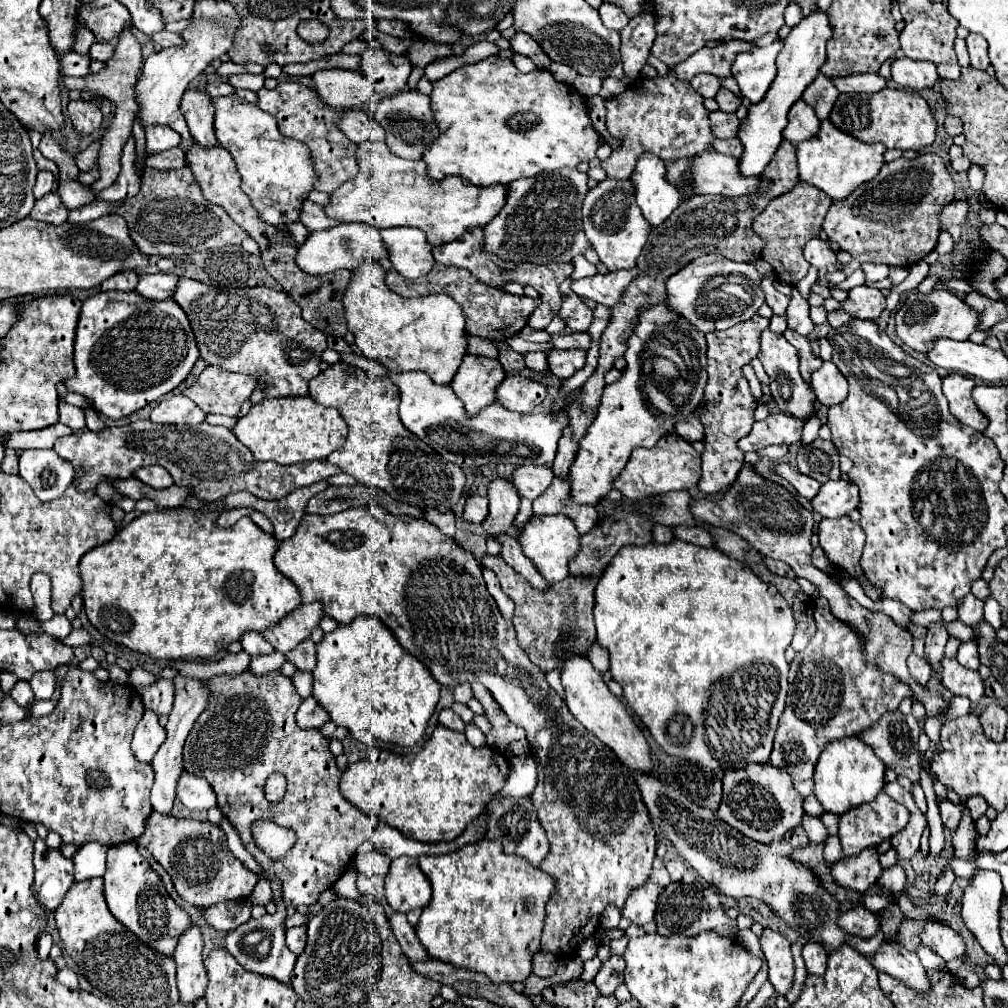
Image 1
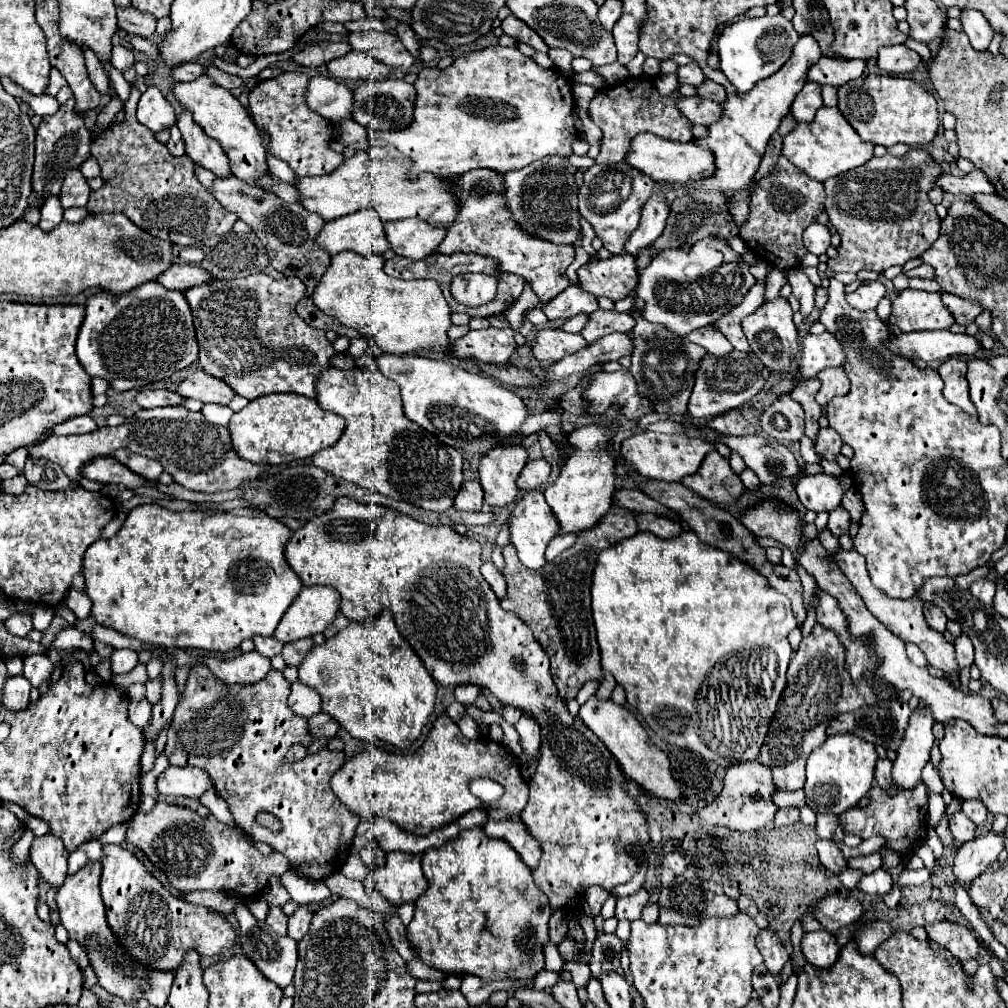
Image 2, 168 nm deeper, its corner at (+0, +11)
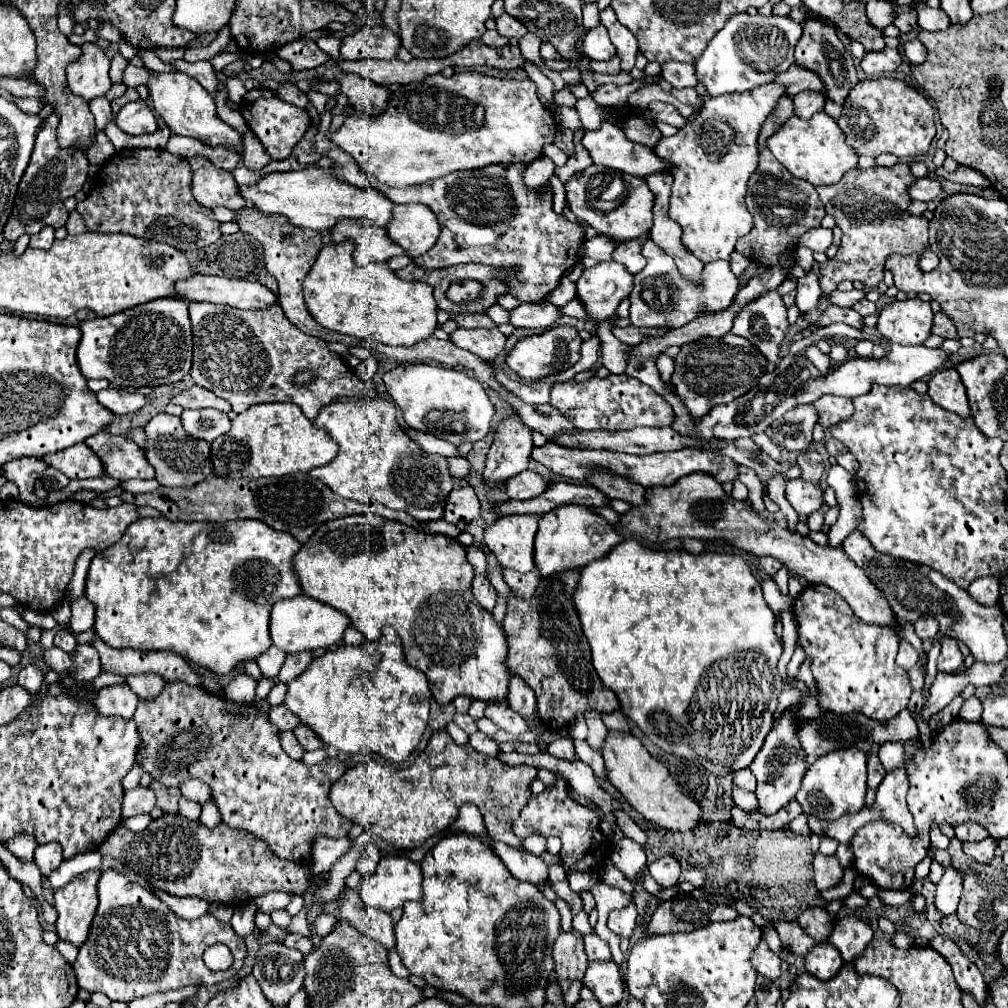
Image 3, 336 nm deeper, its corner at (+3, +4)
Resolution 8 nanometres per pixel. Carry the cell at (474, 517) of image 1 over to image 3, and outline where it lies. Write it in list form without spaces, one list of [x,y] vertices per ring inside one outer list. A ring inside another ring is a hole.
[[[471,485],[453,489],[445,503],[443,519],[447,523],[469,523],[479,517],[479,499]]]

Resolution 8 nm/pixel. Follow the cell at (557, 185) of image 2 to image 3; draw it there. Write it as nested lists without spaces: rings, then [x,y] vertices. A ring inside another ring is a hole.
[[[541,155],[539,159],[535,159],[527,169],[525,169],[525,173],[523,173],[523,181],[527,183],[527,187],[543,187],[543,185],[547,185],[549,183],[549,177],[553,175],[553,171],[555,171],[555,163],[549,159],[549,157],[545,157],[545,155]]]

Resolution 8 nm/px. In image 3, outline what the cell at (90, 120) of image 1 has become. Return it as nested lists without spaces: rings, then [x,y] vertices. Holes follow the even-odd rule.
[[[53,113],[49,115],[35,139],[35,147],[31,153],[31,161],[21,177],[19,191],[15,197],[13,211],[7,219],[7,225],[3,229],[3,241],[15,243],[21,235],[35,235],[45,225],[59,229],[65,227],[69,219],[69,211],[65,209],[65,199],[73,197],[77,191],[81,191],[85,177],[87,177],[87,157],[79,149],[61,149],[55,139],[55,127],[59,125],[59,117]]]

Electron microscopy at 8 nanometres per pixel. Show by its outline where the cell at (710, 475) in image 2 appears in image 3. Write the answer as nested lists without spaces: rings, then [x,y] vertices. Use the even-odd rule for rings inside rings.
[[[695,473],[679,479],[679,483],[671,487],[645,489],[645,503],[631,505],[627,513],[621,513],[613,529],[623,537],[633,535],[655,545],[663,545],[667,539],[687,539],[687,537],[701,541],[723,539],[729,545],[747,551],[751,555],[775,557],[789,571],[797,573],[799,577],[805,577],[809,583],[821,583],[831,587],[841,599],[845,599],[851,605],[853,613],[859,619],[895,629],[893,627],[895,615],[891,613],[887,599],[867,579],[867,575],[863,575],[863,571],[847,555],[843,555],[841,547],[835,549],[821,547],[813,543],[809,537],[799,535],[797,531],[789,531],[777,525],[775,521],[763,519],[745,501],[735,501],[731,495],[727,495],[721,483],[715,483],[711,475]]]

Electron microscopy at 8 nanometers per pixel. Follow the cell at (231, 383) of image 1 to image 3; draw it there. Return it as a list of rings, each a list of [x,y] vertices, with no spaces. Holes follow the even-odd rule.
[[[193,385],[191,389],[175,395],[171,399],[175,405],[181,405],[183,409],[201,409],[201,407],[213,407],[213,409],[219,409],[223,413],[229,413],[231,411],[231,405],[225,401],[225,399],[219,399],[215,393],[207,391],[207,389],[201,389],[199,385]]]

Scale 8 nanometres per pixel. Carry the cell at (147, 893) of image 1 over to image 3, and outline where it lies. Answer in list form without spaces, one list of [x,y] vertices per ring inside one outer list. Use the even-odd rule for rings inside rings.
[[[109,869],[99,879],[99,907],[89,937],[83,947],[79,947],[73,969],[81,989],[89,993],[99,991],[111,1001],[129,1003],[135,997],[181,989],[185,985],[219,985],[239,973],[245,955],[245,943],[235,935],[229,923],[209,913],[195,921],[185,921],[151,891]],[[213,943],[225,943],[231,949],[235,961],[227,971],[213,973],[205,967],[203,951]]]

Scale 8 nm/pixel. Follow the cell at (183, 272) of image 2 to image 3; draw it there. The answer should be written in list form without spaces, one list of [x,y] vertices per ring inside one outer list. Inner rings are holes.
[[[193,275],[191,279],[177,283],[175,289],[189,301],[209,301],[245,311],[273,307],[277,303],[275,293],[271,293],[257,281],[245,281],[245,279],[239,281],[211,275]]]

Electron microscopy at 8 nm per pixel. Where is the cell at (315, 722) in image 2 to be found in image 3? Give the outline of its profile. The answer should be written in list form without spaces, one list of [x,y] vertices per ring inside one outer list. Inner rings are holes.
[[[297,725],[297,727],[293,729],[293,733],[295,733],[297,741],[301,743],[301,747],[303,747],[305,751],[311,751],[311,749],[319,749],[319,747],[323,747],[323,741],[317,739],[317,735],[315,735],[309,727]]]

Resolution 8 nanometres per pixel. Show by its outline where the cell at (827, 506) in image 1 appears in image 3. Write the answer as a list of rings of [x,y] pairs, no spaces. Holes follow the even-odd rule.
[[[801,479],[787,481],[785,497],[799,515],[811,515],[813,511],[817,511],[823,505],[823,491]]]

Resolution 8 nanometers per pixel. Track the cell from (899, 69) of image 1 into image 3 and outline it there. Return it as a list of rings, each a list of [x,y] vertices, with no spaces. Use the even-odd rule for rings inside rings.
[[[885,47],[883,51],[869,51],[861,59],[861,69],[867,75],[881,75],[883,71],[895,71],[901,63],[901,51]]]

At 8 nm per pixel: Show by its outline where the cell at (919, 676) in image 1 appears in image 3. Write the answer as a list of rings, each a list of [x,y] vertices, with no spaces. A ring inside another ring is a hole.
[[[901,639],[899,655],[897,655],[897,663],[899,663],[899,667],[903,667],[903,669],[909,671],[917,661],[919,661],[919,653],[913,649],[911,643],[907,643],[905,639]]]

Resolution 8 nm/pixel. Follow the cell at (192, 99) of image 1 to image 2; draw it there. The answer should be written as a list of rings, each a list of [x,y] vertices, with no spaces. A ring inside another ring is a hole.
[[[182,110],[182,114],[178,116],[176,126],[180,128],[184,142],[186,142],[186,154],[196,162],[202,164],[206,168],[210,168],[216,176],[228,176],[230,166],[228,166],[228,156],[226,152],[220,148],[218,140],[210,138],[200,124],[194,122],[190,110]]]

